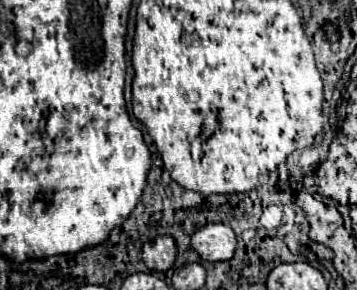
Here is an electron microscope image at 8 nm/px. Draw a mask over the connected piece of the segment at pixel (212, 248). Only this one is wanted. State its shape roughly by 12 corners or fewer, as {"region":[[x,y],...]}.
{"region":[[227,224],[191,236],[201,260],[231,260],[237,238]]}

